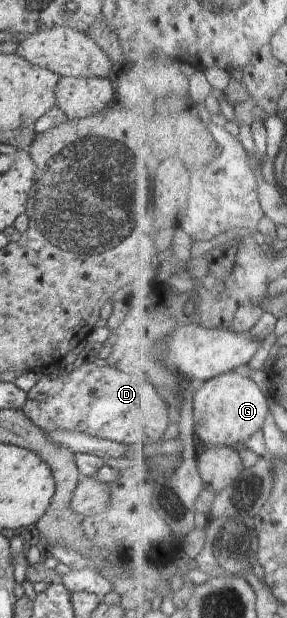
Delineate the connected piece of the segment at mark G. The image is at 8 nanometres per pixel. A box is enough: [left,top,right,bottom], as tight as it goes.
[194,371,271,446]

